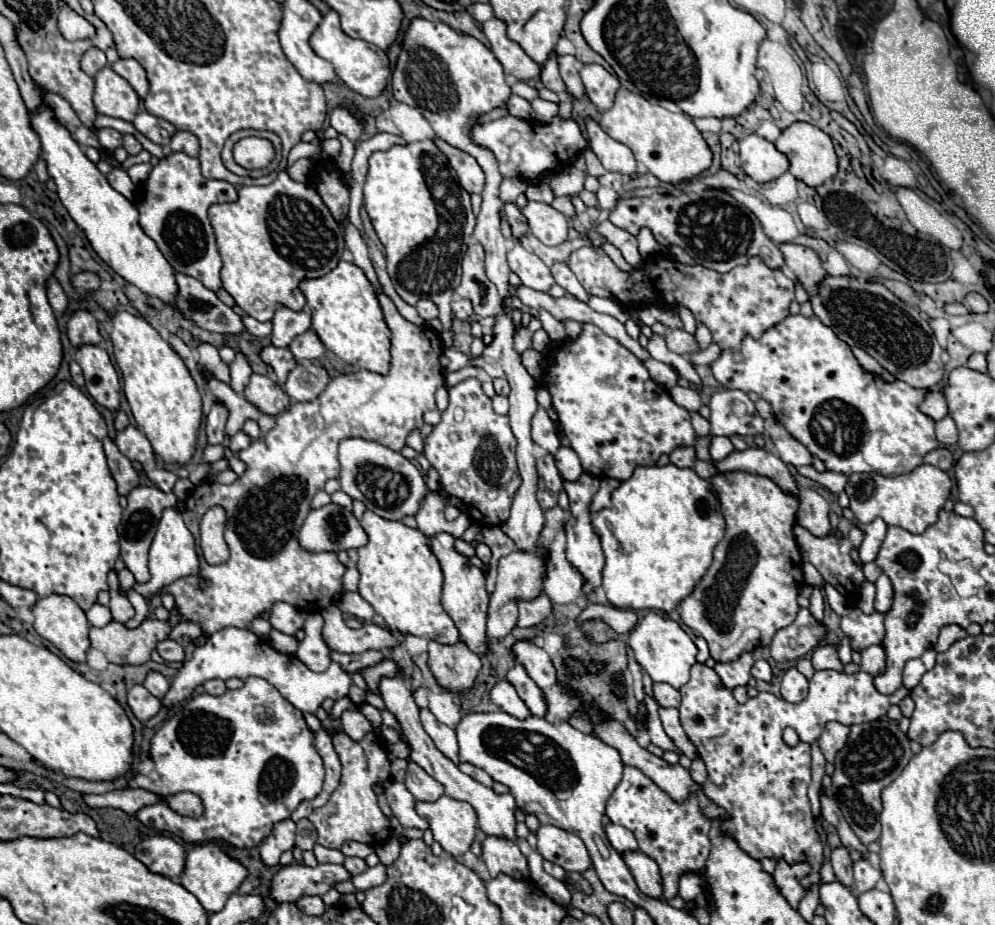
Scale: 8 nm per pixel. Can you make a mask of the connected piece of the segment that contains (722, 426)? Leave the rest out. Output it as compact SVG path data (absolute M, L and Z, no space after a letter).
M720 390L720 392L714 392L708 406L710 406L710 426L712 426L710 434L720 434L720 436L732 436L732 434L756 436L756 434L764 432L764 420L756 412L754 402L742 390Z

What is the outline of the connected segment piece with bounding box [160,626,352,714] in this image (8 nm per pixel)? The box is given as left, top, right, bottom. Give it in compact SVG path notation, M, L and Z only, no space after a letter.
M228 626L228 628L212 634L206 640L206 644L202 644L194 650L192 660L184 662L184 668L178 672L170 690L166 692L166 696L160 702L162 702L162 708L174 708L178 702L186 700L198 684L204 684L210 678L220 678L220 680L242 678L242 680L246 680L250 676L264 678L290 704L294 704L302 712L312 712L312 714L316 712L316 708L320 708L320 704L326 698L332 698L332 700L344 698L352 686L350 674L338 662L332 662L326 672L316 674L316 672L308 670L296 656L274 650L264 638L256 636L252 630L240 630L240 628Z

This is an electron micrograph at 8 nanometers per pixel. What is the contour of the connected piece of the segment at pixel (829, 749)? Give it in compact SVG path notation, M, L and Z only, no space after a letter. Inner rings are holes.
M828 722L826 724L822 736L818 738L818 744L820 744L820 750L826 758L826 762L834 762L834 756L846 744L848 734L850 734L850 728L840 724L840 722Z

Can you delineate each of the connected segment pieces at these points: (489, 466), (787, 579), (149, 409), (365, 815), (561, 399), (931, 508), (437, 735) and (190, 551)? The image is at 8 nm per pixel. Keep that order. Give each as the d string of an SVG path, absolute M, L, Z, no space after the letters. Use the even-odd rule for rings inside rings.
M466 378L448 390L450 404L442 412L440 424L424 440L422 456L440 474L440 486L448 494L460 498L468 506L472 522L480 528L500 526L508 520L514 494L522 478L516 462L516 436L508 416L500 416L492 408L492 400L484 394L476 378Z
M724 472L716 474L710 482L720 498L720 508L726 518L726 534L714 550L714 560L706 576L696 584L692 594L680 602L680 616L696 636L702 636L708 642L710 656L716 662L732 662L746 652L768 646L772 636L780 628L790 626L800 610L796 598L802 584L802 556L794 538L798 498L782 492L770 478L750 472ZM728 576L732 576L732 582L726 586L732 586L734 592L726 594L720 582L728 580Z
M126 310L112 316L110 338L116 364L124 378L124 394L138 426L152 442L156 456L170 464L188 462L196 448L196 436L202 422L202 402L186 364L142 316L134 316Z
M338 731L333 734L332 742L342 762L342 778L332 800L308 816L308 820L318 830L318 844L326 848L340 848L346 840L364 844L384 842L390 834L390 824L378 806L378 794L374 792L374 786L390 786L390 760L388 752L384 750L386 746L374 732L368 732L360 742L352 742L343 731Z
M582 324L580 336L550 348L548 356L550 360L544 368L544 376L540 378L540 386L550 392L552 406L560 418L572 450L582 462L584 472L592 472L598 478L614 478L624 482L632 476L636 466L654 466L662 454L670 454L678 446L696 442L690 412L678 406L668 390L650 378L646 366L632 352L604 334L598 326Z
M920 464L910 474L902 476L880 476L876 472L870 474L850 474L846 484L846 494L850 496L850 510L858 518L860 524L868 524L874 518L882 518L886 524L900 526L912 534L922 534L928 526L938 520L938 512L948 500L952 490L950 476L930 464Z
M420 710L420 720L422 720L422 726L424 726L424 730L428 732L428 736L434 740L436 748L438 748L446 758L450 758L452 762L460 764L456 732L454 732L452 728L448 728L446 724L438 722L430 710Z
M166 508L162 512L154 542L150 546L148 566L150 566L150 574L152 574L150 582L134 584L134 590L140 592L142 596L156 594L162 586L168 586L176 578L198 574L198 556L196 556L196 548L194 548L194 538L192 538L190 530L186 528L186 524L184 524L184 520L182 520L182 516L180 516L180 512L176 508Z

